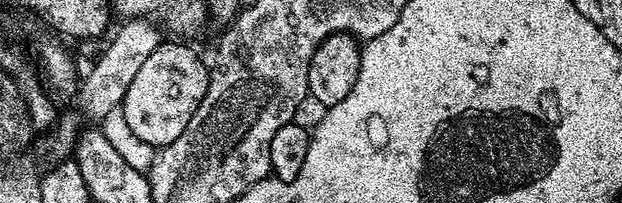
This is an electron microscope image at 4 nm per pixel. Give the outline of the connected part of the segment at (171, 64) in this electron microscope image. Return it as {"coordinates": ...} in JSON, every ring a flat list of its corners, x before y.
{"coordinates":[[168,40,147,56,146,63,139,68,134,81,125,91,122,104,126,122,134,134,155,147,174,143,174,139,186,131,186,123,190,123,194,111,198,111,206,95,210,76,209,66,204,66,203,59,188,46,191,44]]}

